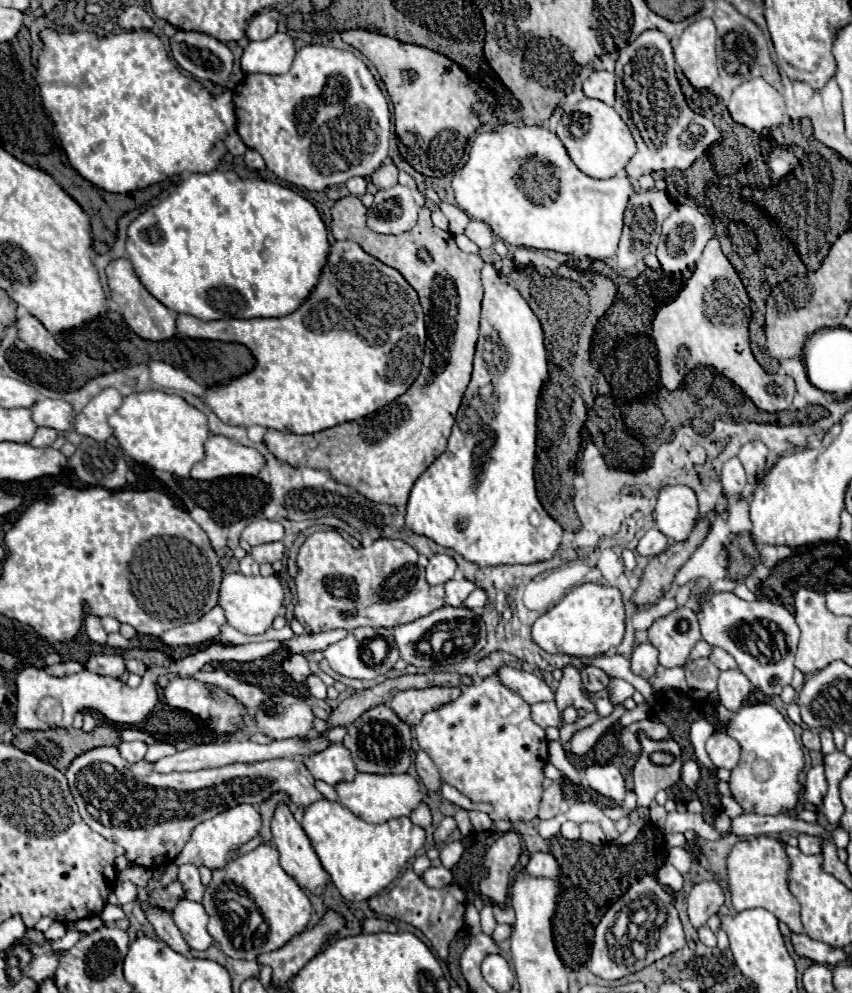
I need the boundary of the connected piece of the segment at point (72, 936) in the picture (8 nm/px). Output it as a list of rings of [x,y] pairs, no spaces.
[[[68,930],[68,934],[62,938],[62,940],[58,940],[58,942],[52,942],[52,946],[54,948],[60,948],[60,950],[70,950],[80,938],[84,938],[86,936],[86,932],[78,932],[78,930]]]

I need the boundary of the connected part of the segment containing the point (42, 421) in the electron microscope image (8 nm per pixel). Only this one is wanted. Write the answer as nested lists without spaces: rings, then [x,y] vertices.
[[[40,398],[34,402],[30,408],[32,420],[38,426],[48,426],[58,432],[68,432],[70,430],[70,420],[74,416],[74,410],[68,402],[64,400],[50,400],[50,398]]]

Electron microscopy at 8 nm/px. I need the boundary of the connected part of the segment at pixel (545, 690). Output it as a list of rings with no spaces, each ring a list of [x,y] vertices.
[[[502,666],[502,668],[498,668],[496,676],[506,688],[516,692],[528,704],[554,700],[554,692],[550,690],[550,686],[542,678],[538,678],[530,672],[524,672],[524,670],[518,670],[512,666]]]

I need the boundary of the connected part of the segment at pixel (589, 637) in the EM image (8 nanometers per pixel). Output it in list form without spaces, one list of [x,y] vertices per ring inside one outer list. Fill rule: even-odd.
[[[582,584],[570,590],[552,610],[532,624],[532,642],[548,654],[568,654],[592,658],[616,648],[624,636],[624,604],[616,588],[600,584]]]

